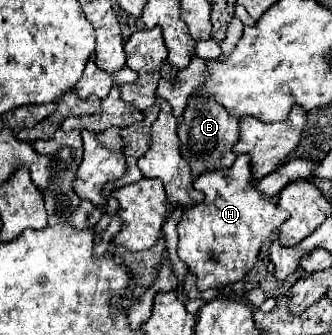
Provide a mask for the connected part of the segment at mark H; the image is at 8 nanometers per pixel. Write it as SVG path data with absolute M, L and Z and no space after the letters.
M237 156L231 168L207 170L195 178L193 186L205 194L205 200L187 208L177 224L177 256L195 272L195 286L199 290L235 284L253 268L261 244L289 218L289 214L269 202L269 198L259 194L251 184L249 156Z

